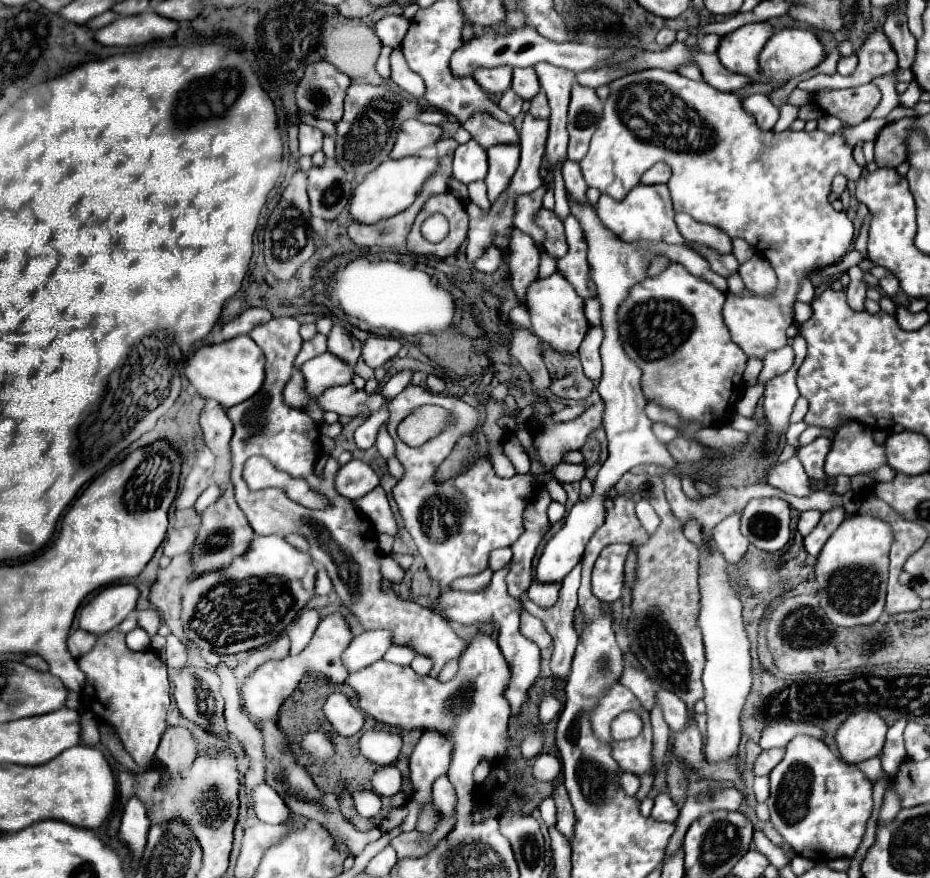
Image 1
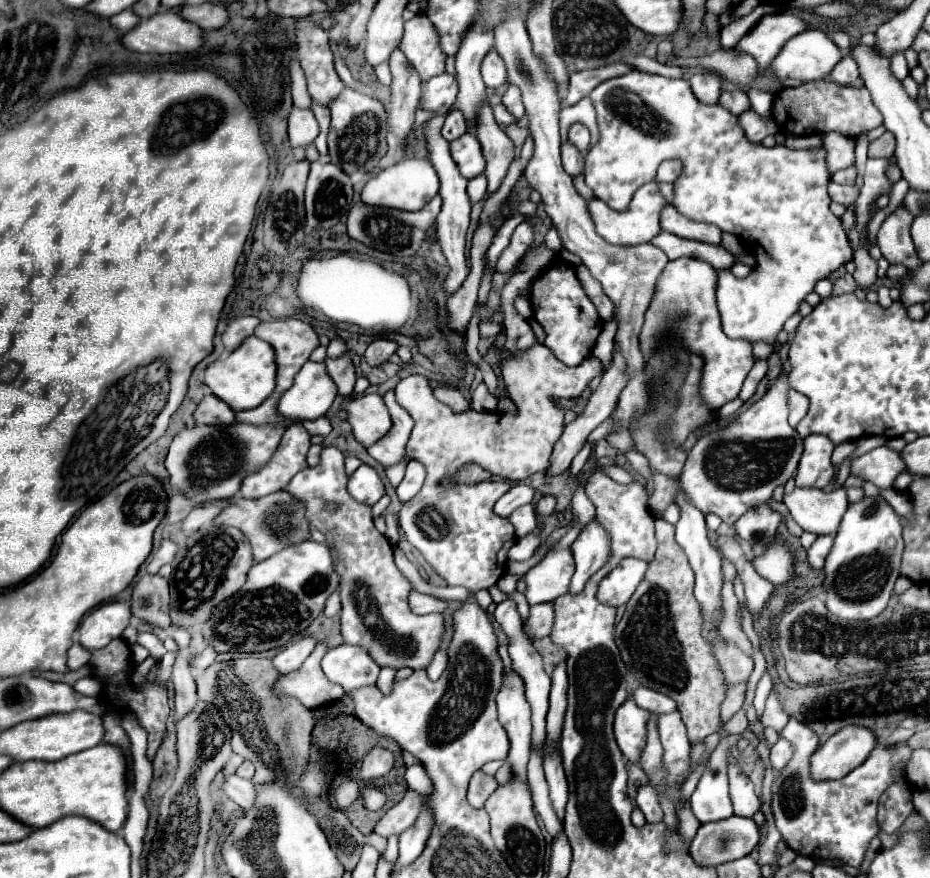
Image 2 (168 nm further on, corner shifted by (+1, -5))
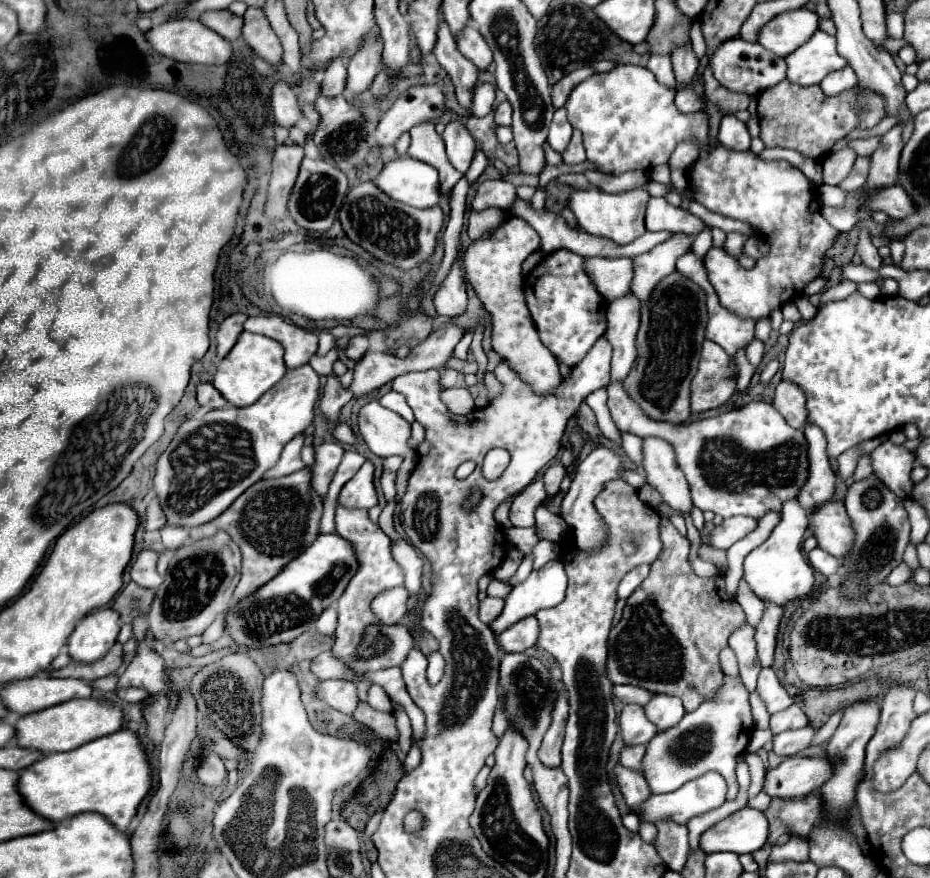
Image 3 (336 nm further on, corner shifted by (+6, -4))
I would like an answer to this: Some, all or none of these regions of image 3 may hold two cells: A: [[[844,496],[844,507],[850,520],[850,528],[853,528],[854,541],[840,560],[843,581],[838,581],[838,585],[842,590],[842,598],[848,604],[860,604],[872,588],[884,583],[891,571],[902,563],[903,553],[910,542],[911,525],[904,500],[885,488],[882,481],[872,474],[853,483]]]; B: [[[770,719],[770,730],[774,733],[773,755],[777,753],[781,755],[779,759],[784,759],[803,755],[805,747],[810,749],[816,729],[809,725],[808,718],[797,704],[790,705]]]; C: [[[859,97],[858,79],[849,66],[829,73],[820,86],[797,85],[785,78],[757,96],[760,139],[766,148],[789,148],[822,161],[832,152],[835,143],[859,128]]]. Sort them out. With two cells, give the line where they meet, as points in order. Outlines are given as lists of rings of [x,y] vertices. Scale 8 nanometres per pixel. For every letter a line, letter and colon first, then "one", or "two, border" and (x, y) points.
A: one
B: two, border (809, 726), (805, 725), (800, 728), (782, 730), (774, 734)
C: two, border (820, 85), (820, 88), (830, 95), (851, 86), (857, 86)

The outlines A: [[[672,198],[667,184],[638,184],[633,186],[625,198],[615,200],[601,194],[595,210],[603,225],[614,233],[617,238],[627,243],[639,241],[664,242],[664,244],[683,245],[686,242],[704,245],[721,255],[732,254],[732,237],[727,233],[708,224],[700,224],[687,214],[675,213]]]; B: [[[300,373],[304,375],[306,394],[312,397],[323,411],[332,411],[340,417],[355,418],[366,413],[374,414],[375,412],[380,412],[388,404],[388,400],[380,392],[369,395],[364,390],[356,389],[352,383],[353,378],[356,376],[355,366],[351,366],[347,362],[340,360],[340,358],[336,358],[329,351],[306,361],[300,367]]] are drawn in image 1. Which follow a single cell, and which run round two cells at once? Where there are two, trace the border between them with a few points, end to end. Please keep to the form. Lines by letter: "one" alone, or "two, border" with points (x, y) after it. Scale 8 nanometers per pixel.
A: two, border (676, 213), (674, 215), (674, 222), (680, 235), (686, 241)
B: two, border (351, 383), (330, 386), (313, 399)

